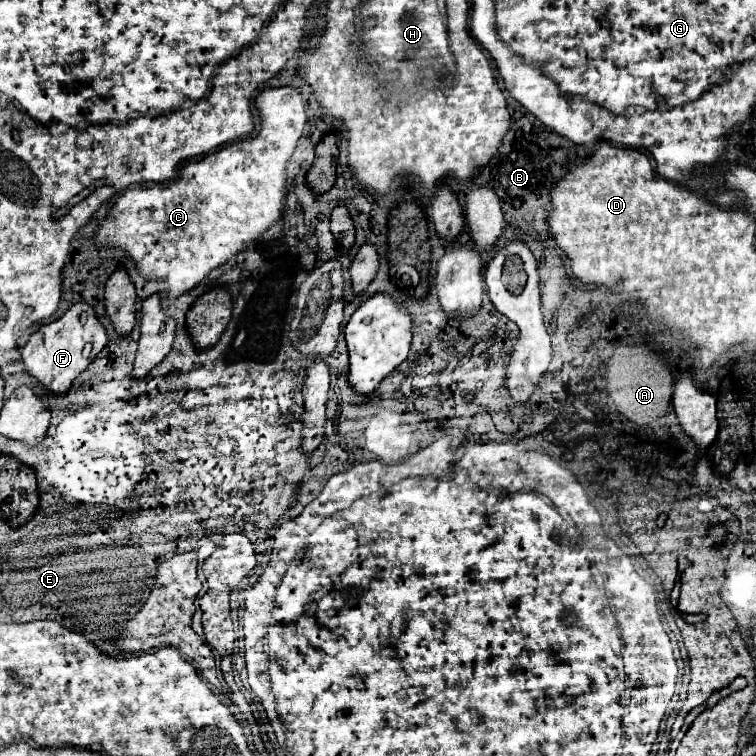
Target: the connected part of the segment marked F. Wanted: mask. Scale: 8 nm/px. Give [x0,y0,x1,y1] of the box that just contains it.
[23,302,107,396]

